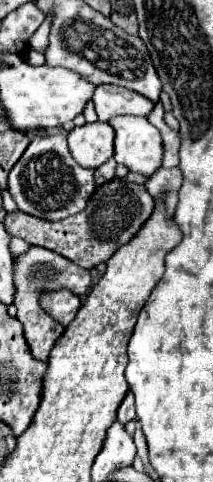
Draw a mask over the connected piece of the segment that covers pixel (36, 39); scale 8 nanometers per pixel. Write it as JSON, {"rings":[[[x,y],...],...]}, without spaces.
{"rings":[[[49,19],[43,21],[41,27],[31,35],[31,45],[29,47],[39,51],[39,53],[43,53],[45,47],[47,47],[47,35],[49,35]]]}

